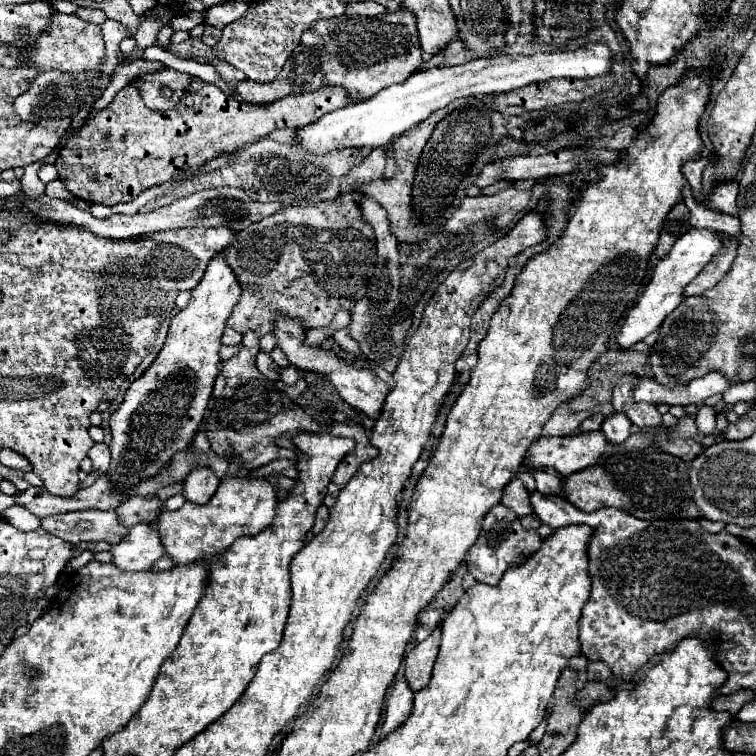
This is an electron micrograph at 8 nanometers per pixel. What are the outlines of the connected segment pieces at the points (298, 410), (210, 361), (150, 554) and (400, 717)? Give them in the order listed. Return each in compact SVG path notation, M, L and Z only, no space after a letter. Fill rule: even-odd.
M244 334L244 348L232 356L230 360L222 362L222 376L226 378L226 388L222 396L216 400L212 408L208 408L206 414L206 432L210 440L210 448L218 454L234 456L240 454L246 462L244 468L260 468L264 464L270 464L272 460L286 458L290 454L284 452L276 444L276 440L282 434L288 432L330 432L334 436L348 436L356 440L356 448L352 454L344 456L344 480L334 480L338 486L346 486L346 482L360 470L360 466L376 456L374 446L368 442L368 436L364 434L364 428L358 426L352 420L344 422L330 422L320 424L314 416L310 416L302 406L294 404L284 392L278 390L276 384L272 384L258 368L256 368L256 352L258 352L258 338L252 338L252 334ZM228 446L234 446L234 450L228 450Z
M218 252L210 260L198 286L192 288L188 306L172 318L168 338L156 360L130 384L124 402L110 418L112 462L108 474L116 488L128 490L128 486L134 486L140 478L156 474L172 454L190 446L204 420L212 386L220 372L220 338L240 294L242 286L228 266L226 254Z
M158 516L150 522L140 522L132 526L128 536L120 544L112 546L112 554L114 554L112 562L128 572L150 570L152 564L166 554L156 522Z
M398 680L392 686L392 692L390 692L388 700L386 700L386 714L384 714L384 724L382 724L382 736L388 736L402 722L406 722L406 718L412 712L412 698L414 698L414 692L408 688L408 684L404 680Z

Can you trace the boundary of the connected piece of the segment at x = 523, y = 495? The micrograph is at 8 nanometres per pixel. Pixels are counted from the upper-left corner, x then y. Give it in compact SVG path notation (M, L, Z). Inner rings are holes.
M514 478L506 488L504 488L504 496L502 496L502 504L508 506L510 510L514 510L520 518L532 514L532 506L528 502L528 490L526 486Z

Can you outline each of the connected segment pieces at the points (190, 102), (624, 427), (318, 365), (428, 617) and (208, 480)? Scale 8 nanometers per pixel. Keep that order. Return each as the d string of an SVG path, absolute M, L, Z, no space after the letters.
M194 80L188 98L184 98L176 110L156 114L154 110L144 108L136 88L128 84L118 92L108 108L100 110L92 120L88 120L88 124L68 138L54 166L70 194L86 202L114 206L134 200L142 190L154 184L162 184L174 176L186 176L210 158L232 152L276 128L306 126L324 112L332 112L348 104L344 90L338 86L322 86L316 92L256 106L234 100L234 96L226 96L214 84Z
M616 412L616 414L606 418L606 422L602 424L602 432L606 434L606 438L612 444L620 444L632 434L632 422L630 422L630 418L626 414Z
M276 314L276 322L272 326L272 334L274 334L278 346L288 356L290 364L300 368L302 372L316 372L316 374L326 376L330 382L334 382L334 386L336 386L336 390L338 390L338 394L342 396L344 402L348 402L356 410L362 410L370 418L378 418L390 386L386 382L382 382L372 370L358 368L358 366L346 362L342 356L338 356L338 352L324 350L322 346L306 344L304 342L306 340L306 332L308 332L308 328L304 328L300 318L292 318L292 316L286 316L286 314Z
M424 610L418 616L418 628L416 628L416 640L426 640L436 628L440 626L440 610Z
M200 468L184 478L182 496L194 504L206 504L216 492L218 484L220 484L220 478L214 474L214 470Z

